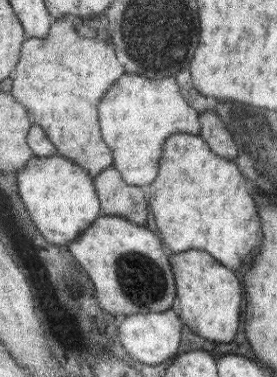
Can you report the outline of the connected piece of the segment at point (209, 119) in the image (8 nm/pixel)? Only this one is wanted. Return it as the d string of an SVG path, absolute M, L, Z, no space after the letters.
M211 108L202 112L201 119L203 120L202 136L208 140L213 149L222 156L236 160L240 156L240 147L234 132L228 128L222 116Z

